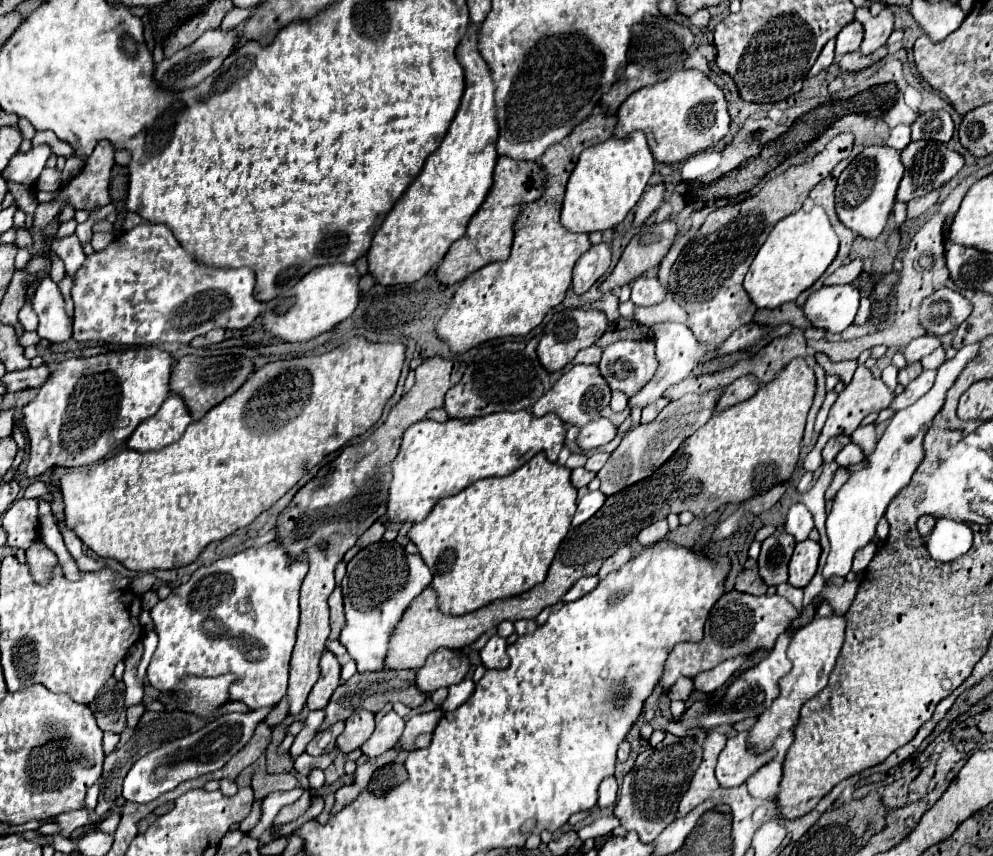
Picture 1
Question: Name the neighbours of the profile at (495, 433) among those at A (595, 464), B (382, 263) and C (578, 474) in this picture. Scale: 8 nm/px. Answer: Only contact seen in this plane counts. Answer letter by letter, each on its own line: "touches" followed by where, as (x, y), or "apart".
A: apart
B: apart
C: apart

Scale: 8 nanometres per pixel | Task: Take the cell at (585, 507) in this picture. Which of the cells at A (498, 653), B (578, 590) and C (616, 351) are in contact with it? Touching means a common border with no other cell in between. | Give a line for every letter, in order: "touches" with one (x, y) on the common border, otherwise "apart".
A: apart
B: apart
C: apart

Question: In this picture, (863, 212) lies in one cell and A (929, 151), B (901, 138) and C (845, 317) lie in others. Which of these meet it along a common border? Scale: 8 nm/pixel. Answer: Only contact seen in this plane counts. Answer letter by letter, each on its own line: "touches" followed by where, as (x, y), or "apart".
A: touches (902, 175)
B: touches (892, 147)
C: apart

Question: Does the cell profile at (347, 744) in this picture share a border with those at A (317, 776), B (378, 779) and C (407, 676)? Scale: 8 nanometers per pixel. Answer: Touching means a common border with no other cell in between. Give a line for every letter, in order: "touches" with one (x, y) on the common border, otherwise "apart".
A: apart
B: apart
C: touches (360, 710)

